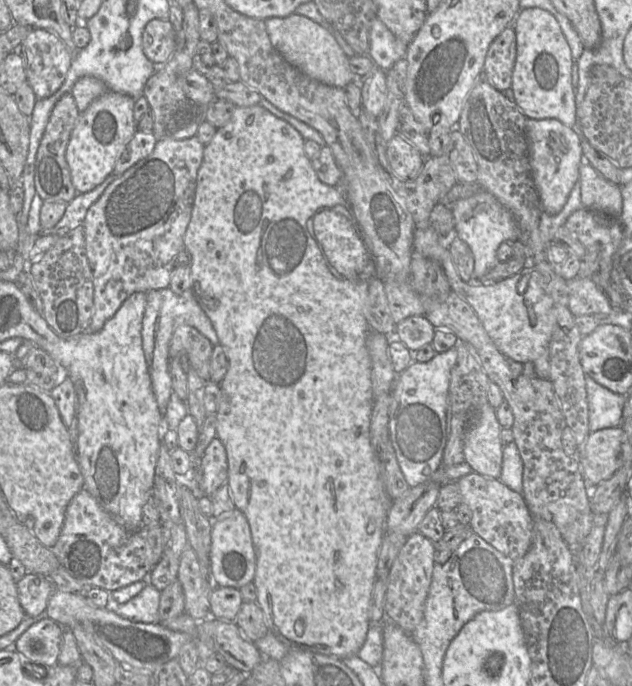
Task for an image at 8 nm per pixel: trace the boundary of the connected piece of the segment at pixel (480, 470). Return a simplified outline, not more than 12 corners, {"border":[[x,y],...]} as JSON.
{"border":[[485,404],[468,423],[464,461],[498,479],[502,427]]}

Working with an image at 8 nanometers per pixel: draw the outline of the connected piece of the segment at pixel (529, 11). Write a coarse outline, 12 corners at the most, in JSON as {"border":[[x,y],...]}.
{"border":[[545,9],[513,28],[514,102],[576,129],[574,60]]}

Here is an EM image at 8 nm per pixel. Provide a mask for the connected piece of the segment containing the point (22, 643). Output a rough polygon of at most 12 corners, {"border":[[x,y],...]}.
{"border":[[43,615],[13,649],[24,661],[57,664],[63,629]]}

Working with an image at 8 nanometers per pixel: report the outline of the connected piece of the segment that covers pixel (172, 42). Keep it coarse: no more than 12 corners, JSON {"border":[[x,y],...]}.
{"border":[[152,19],[144,28],[142,48],[156,66],[176,48],[169,20]]}

